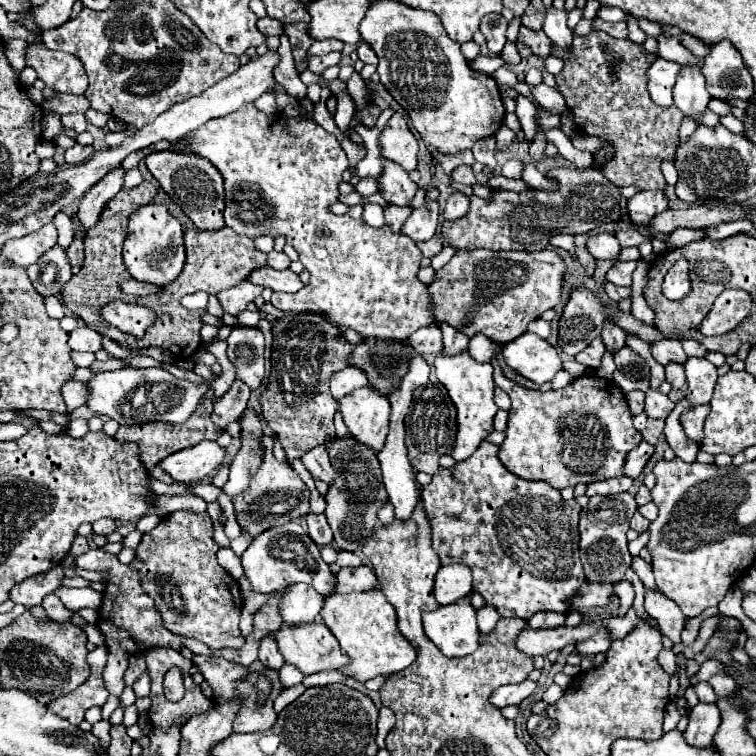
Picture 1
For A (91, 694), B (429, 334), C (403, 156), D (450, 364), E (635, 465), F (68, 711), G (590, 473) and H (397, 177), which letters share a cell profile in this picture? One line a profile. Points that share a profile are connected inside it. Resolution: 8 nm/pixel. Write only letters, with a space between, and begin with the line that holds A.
A F
B
C
D
E
G
H

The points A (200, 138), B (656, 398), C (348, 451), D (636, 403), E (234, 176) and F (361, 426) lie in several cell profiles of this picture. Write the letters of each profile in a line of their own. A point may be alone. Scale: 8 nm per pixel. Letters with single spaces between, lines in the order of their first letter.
A E
B
C
D
F

